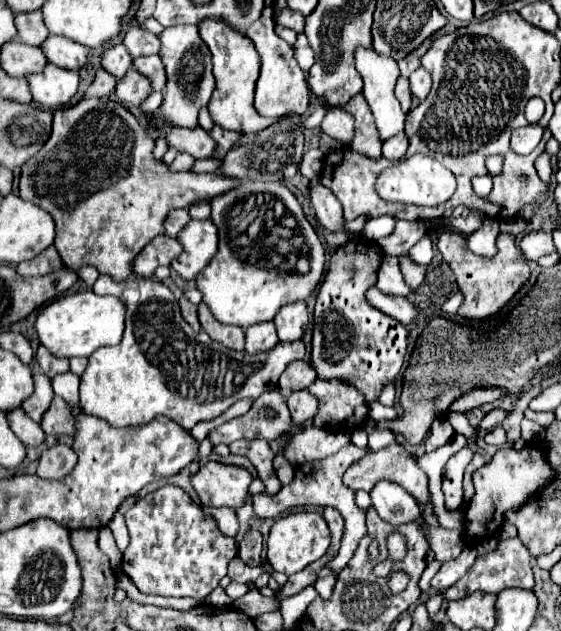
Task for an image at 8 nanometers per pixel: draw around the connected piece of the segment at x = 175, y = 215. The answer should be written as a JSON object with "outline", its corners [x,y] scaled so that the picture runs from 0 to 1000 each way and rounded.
{"outline":[[[307,333],[292,352],[292,361],[296,361],[296,374],[303,377],[314,377],[314,371],[328,361],[328,355],[335,355],[339,342],[335,342],[335,333]]]}

